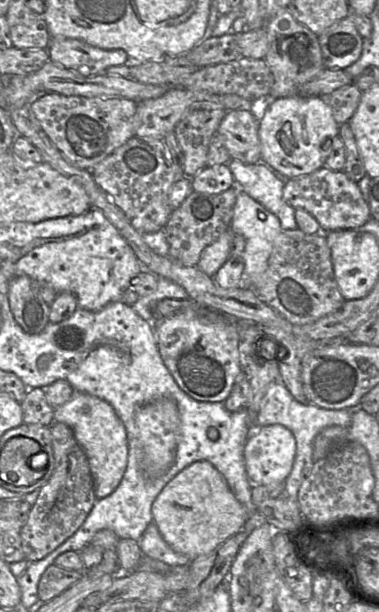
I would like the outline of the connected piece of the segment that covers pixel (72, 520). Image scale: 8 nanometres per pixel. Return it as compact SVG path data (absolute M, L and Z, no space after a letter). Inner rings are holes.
M64 423L50 425L54 470L49 480L39 489L36 502L31 506L28 518L20 531L25 560L40 560L71 537L82 525L97 500L94 481L87 456Z

